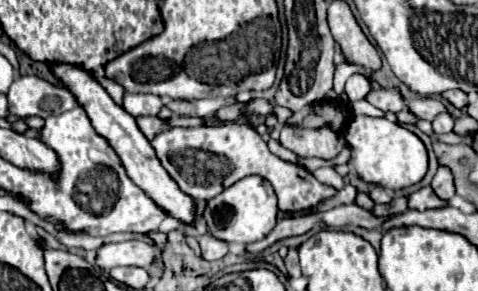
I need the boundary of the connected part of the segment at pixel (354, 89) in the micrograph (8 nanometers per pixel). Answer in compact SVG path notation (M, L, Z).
M354 74L346 82L346 96L350 102L362 100L370 92L370 82L362 74Z

